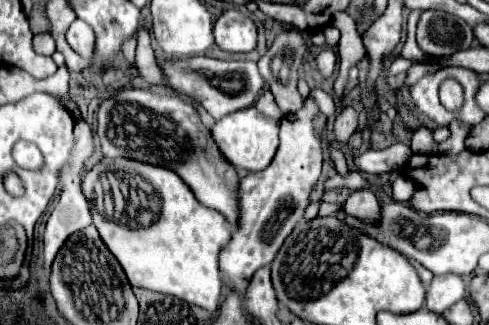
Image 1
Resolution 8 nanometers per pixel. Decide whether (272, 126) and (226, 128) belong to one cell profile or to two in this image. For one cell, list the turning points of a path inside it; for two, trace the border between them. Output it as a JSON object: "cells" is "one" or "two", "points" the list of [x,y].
{"cells":"one","points":[[249,124]]}

